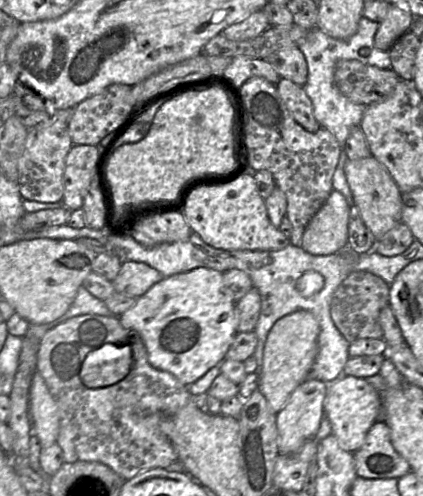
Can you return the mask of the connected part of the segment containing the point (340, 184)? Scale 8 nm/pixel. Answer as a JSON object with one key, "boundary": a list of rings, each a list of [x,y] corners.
{"boundary":[[[363,16],[359,20],[356,33],[349,39],[333,38],[314,27],[299,41],[299,48],[306,58],[308,69],[304,90],[312,102],[314,116],[321,127],[335,136],[340,145],[339,160],[332,178],[333,189],[342,193],[350,206],[354,204],[354,200],[344,172],[348,160],[345,142],[351,130],[360,125],[367,106],[351,101],[337,89],[334,84],[334,71],[337,63],[342,60],[358,60],[380,69],[389,69],[391,67],[389,51],[382,51],[374,46],[374,36],[378,28],[379,23]]]}

